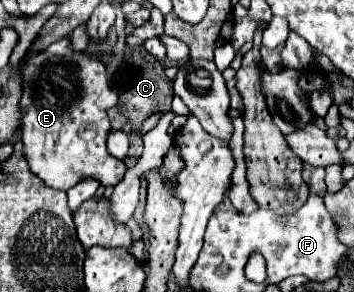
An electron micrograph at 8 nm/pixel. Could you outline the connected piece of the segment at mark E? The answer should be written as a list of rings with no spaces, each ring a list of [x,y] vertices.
[[[58,41],[50,45],[44,53],[30,57],[28,63],[22,65],[24,71],[24,93],[20,101],[22,109],[22,141],[24,141],[24,157],[36,177],[44,181],[44,185],[60,191],[68,191],[76,183],[86,177],[96,179],[104,187],[114,187],[122,181],[126,173],[126,163],[122,159],[112,157],[106,151],[106,139],[110,133],[110,121],[106,111],[116,105],[116,93],[108,89],[108,81],[104,77],[104,65],[100,61],[90,59],[86,55],[74,55],[68,41]]]

